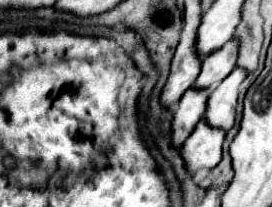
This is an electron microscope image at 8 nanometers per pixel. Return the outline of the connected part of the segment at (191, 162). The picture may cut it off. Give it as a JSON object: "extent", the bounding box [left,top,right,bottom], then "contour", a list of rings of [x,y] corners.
{"extent":[182,119,224,177],"contour":[[[202,119],[194,133],[182,145],[182,159],[186,171],[194,177],[198,169],[214,169],[222,159],[224,131],[212,129]]]}

